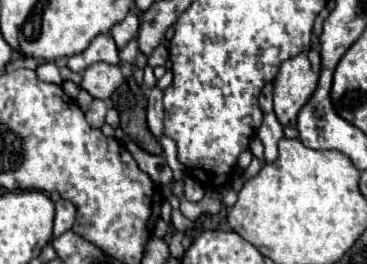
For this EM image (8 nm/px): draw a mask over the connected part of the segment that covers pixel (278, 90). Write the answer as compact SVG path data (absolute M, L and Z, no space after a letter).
M310 49L282 63L274 79L274 113L280 125L296 125L298 111L316 91L320 77L320 53Z

